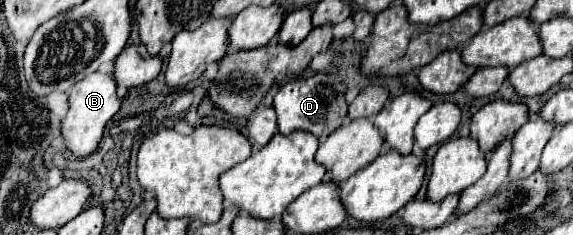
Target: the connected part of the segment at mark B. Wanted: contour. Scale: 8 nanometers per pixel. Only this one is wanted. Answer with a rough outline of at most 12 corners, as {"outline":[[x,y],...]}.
{"outline":[[94,72],[70,92],[62,122],[68,150],[92,154],[120,110],[112,72]]}

